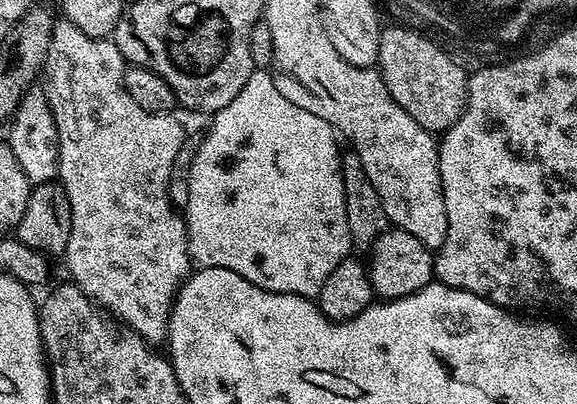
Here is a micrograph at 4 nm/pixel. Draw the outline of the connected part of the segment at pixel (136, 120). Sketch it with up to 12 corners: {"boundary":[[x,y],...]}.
{"boundary":[[57,21],[42,75],[71,282],[160,345],[194,267],[175,114]]}

